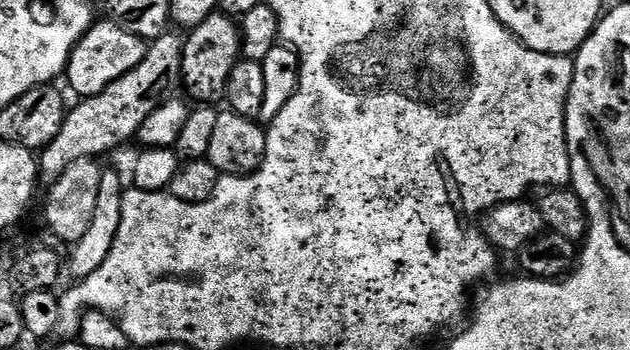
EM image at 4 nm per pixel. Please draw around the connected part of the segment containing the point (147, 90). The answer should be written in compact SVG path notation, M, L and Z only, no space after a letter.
M165 33L162 37L151 40L148 52L138 65L134 65L134 69L130 69L130 73L126 73L122 77L118 77L118 81L106 85L106 89L102 89L102 93L81 98L77 102L80 104L73 111L71 108L65 114L62 129L58 129L58 137L54 137L54 141L50 141L47 147L39 152L38 179L41 184L51 185L55 179L62 177L62 173L66 169L70 169L70 165L74 161L101 157L100 155L106 154L107 151L112 151L115 147L122 146L123 143L131 144L135 140L138 125L142 125L142 121L146 121L146 117L150 117L150 113L154 113L154 109L158 109L158 105L164 102L169 94L168 87L174 86L175 83L177 86L181 82L180 70L182 69L184 39L172 34Z

